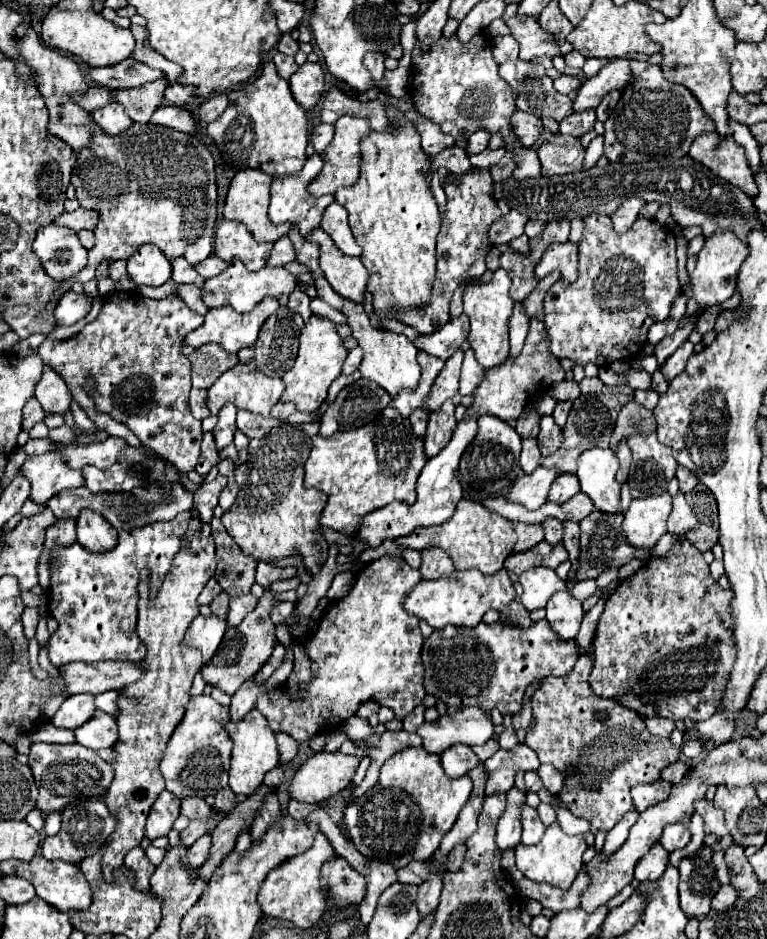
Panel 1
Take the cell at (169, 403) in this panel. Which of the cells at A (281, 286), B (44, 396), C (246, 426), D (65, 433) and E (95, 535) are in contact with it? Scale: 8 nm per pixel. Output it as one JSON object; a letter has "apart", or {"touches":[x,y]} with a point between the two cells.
{"A":{"touches":[187,305]},"B":{"touches":[57,373]},"C":"apart","D":"apart","E":"apart"}

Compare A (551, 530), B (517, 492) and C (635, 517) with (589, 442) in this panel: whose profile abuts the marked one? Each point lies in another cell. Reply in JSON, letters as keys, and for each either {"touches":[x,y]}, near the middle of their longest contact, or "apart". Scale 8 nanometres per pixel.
{"A":"apart","B":{"touches":[551,468]},"C":"apart"}

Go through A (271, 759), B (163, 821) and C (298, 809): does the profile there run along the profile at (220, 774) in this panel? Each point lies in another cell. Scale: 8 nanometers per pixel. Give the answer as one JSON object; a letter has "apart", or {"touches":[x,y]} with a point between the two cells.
{"A":{"touches":[231,749]},"B":{"touches":[173,794]},"C":"apart"}

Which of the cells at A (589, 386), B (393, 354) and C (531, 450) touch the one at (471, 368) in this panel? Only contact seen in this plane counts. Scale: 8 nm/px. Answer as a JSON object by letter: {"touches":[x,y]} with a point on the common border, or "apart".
{"A":"apart","B":"apart","C":"apart"}

